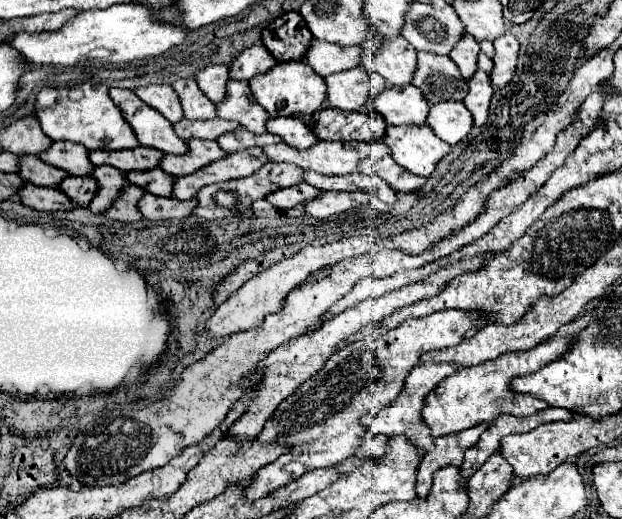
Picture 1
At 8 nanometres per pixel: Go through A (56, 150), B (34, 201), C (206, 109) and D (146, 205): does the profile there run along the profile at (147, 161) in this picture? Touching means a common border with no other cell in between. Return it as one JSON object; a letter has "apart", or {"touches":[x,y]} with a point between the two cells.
{"A":{"touches":[90,159]},"B":"apart","C":"apart","D":"apart"}

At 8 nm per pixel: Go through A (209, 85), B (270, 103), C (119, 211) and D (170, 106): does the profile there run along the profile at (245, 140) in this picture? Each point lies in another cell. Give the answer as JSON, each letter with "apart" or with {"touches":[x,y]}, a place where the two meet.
{"A":"apart","B":"apart","C":"apart","D":"apart"}

